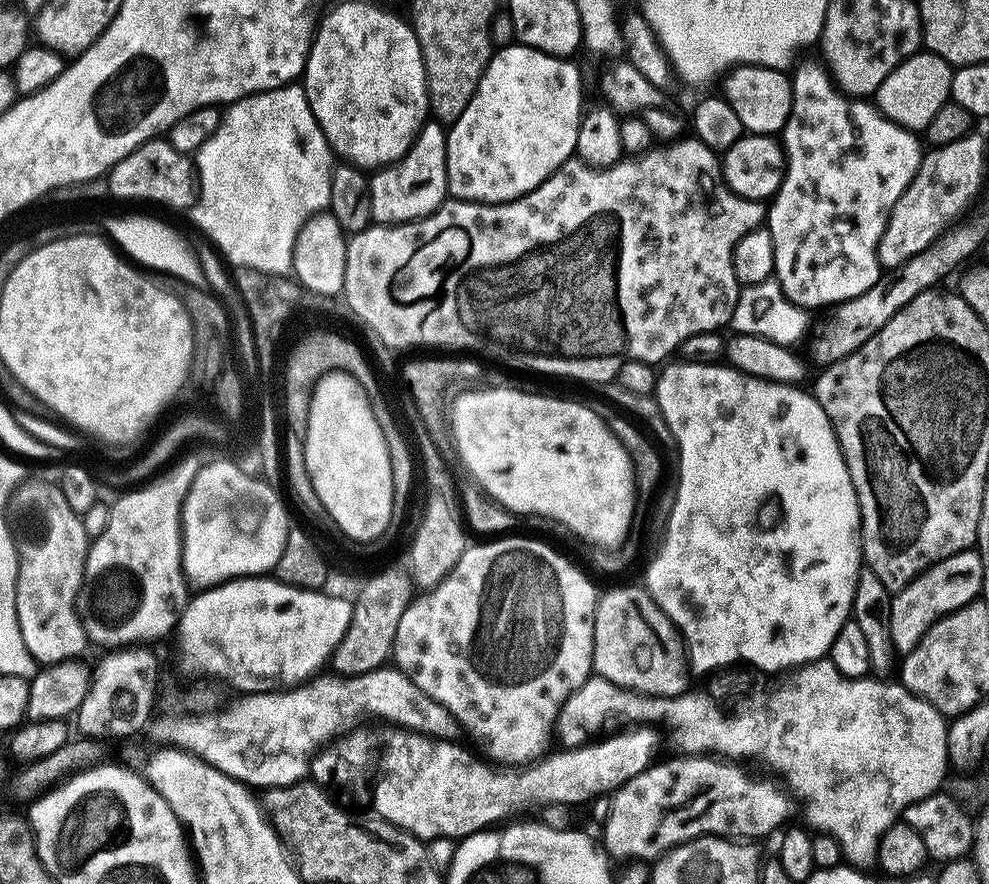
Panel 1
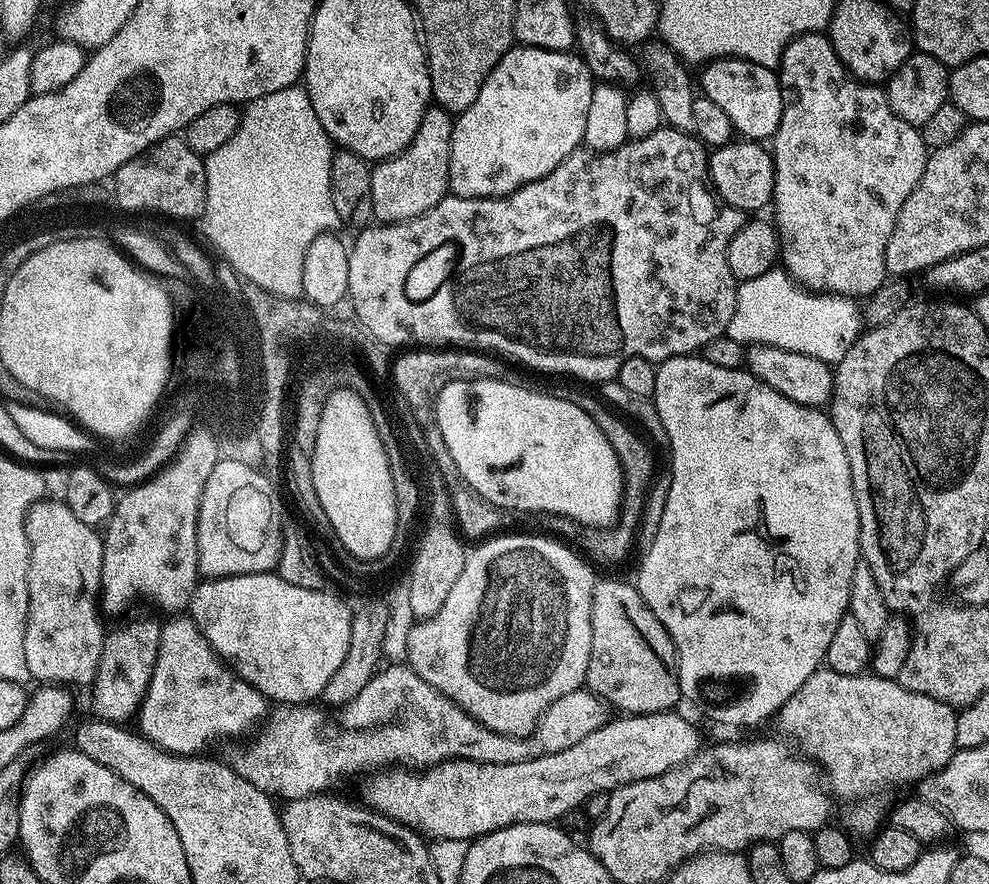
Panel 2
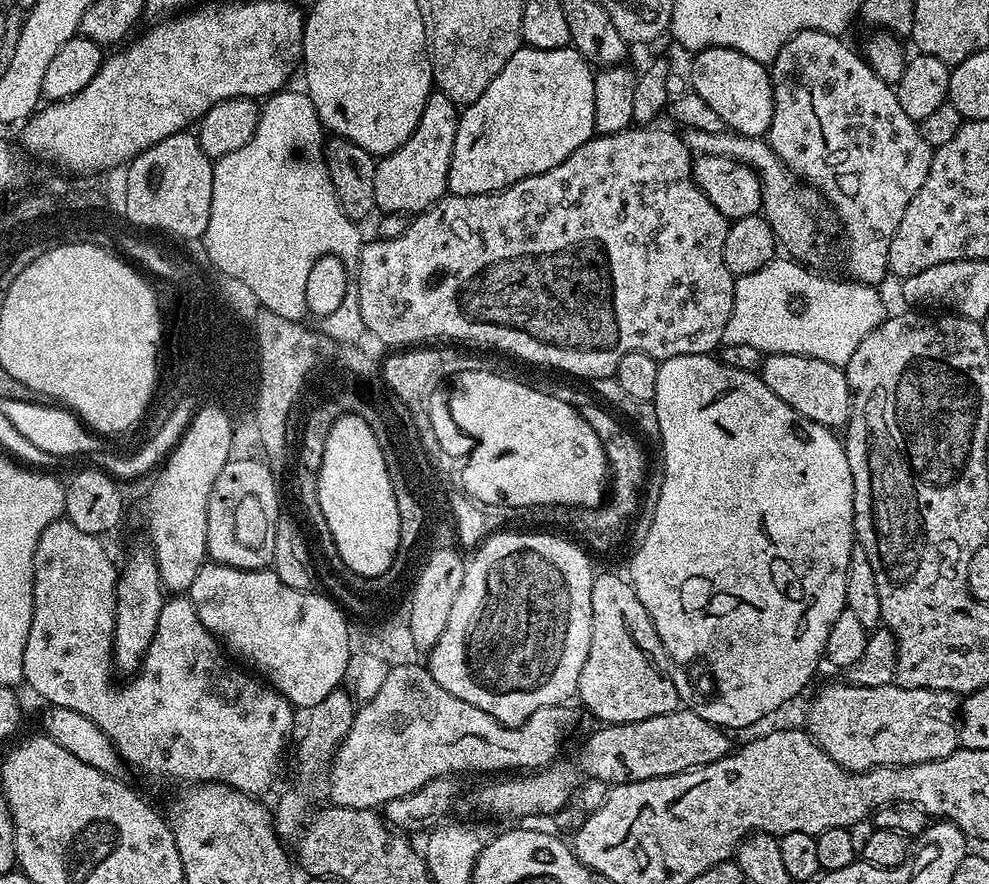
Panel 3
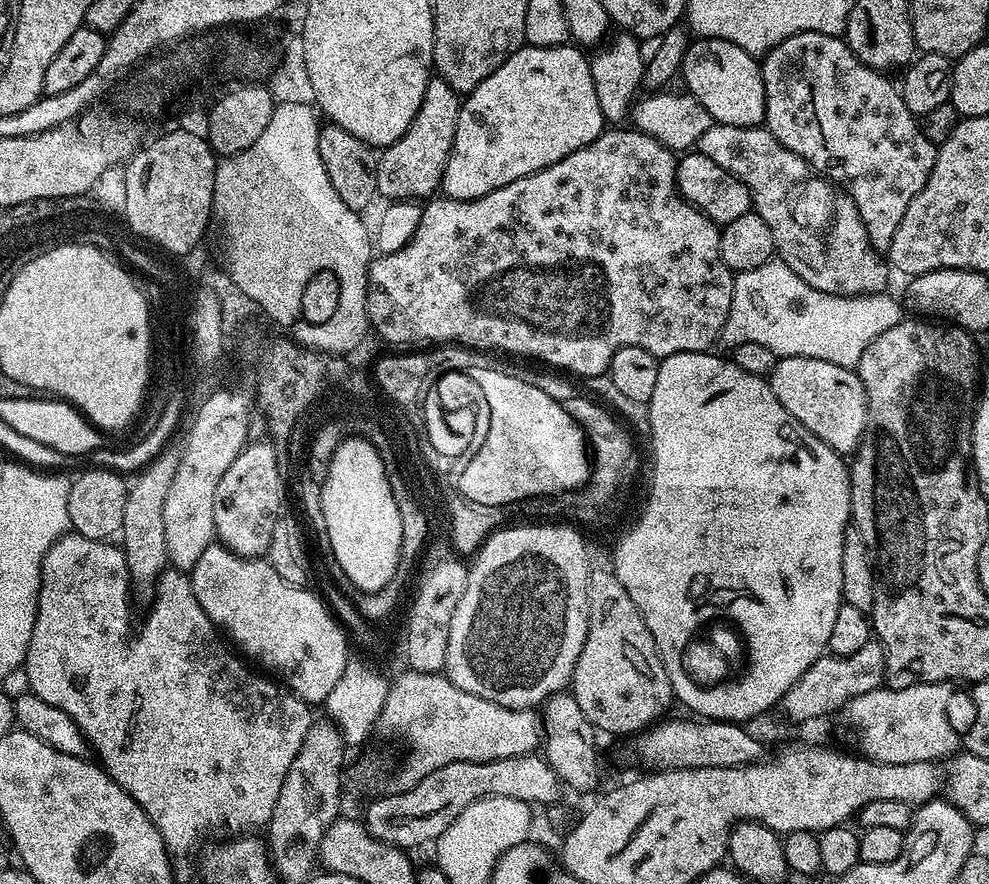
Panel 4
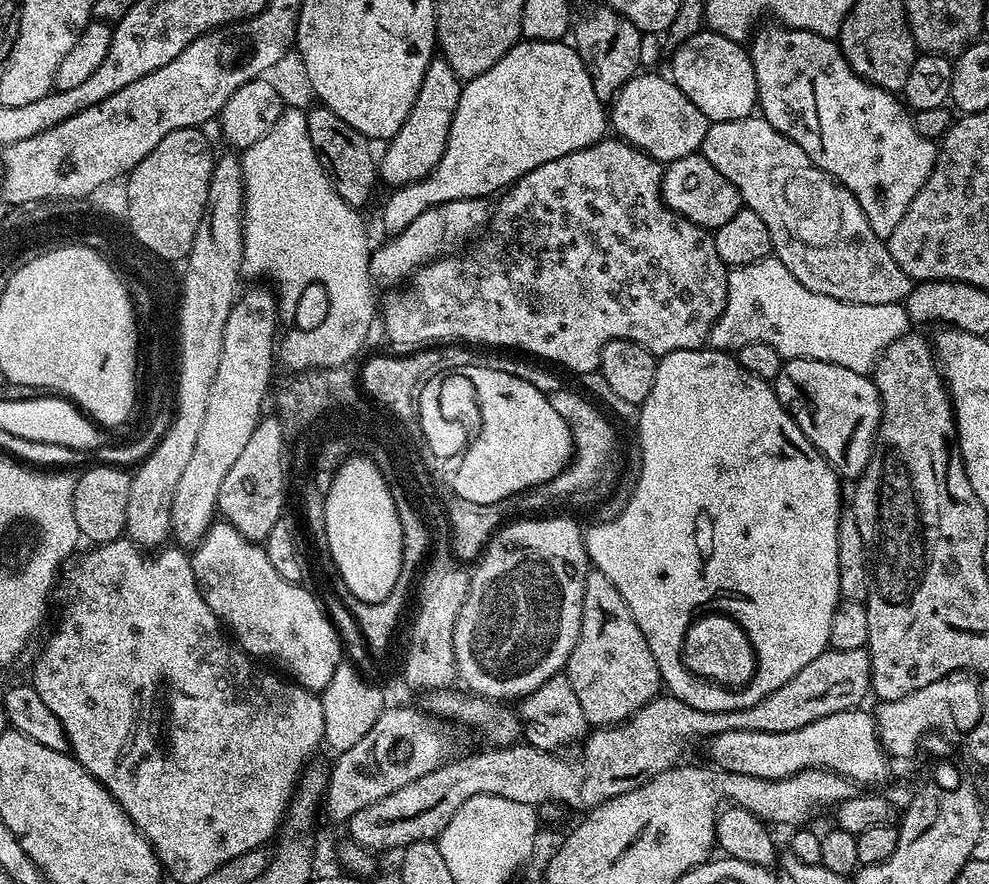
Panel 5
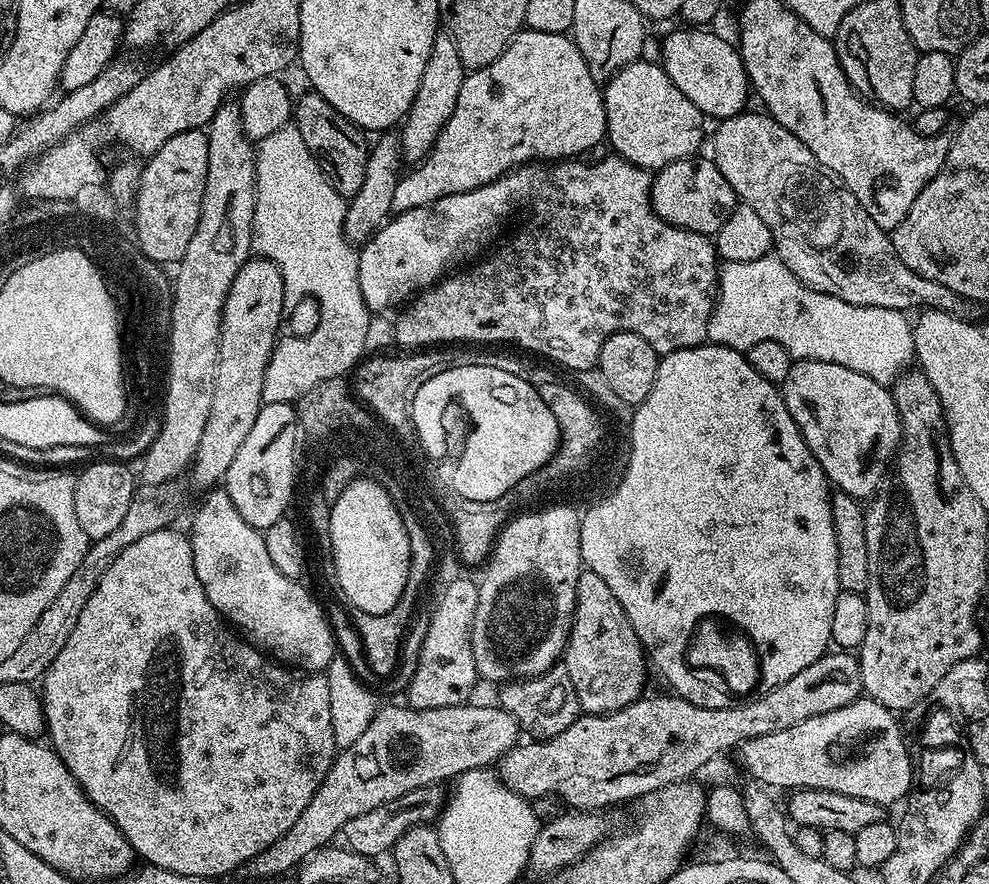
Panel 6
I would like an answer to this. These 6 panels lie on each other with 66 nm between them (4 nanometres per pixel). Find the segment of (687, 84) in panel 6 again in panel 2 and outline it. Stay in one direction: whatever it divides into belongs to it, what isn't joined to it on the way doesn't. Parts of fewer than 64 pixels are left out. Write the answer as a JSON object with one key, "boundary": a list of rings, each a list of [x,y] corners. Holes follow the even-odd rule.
{"boundary":[[[721,58],[703,65],[700,80],[698,76],[698,88],[703,95],[710,98],[710,102],[718,102],[722,110],[732,119],[732,125],[741,137],[752,142],[764,142],[775,137],[778,126],[782,122],[782,116],[786,107],[784,100],[784,88],[780,85],[781,77],[775,71],[761,64],[754,63],[753,60],[741,60],[739,58]]]}

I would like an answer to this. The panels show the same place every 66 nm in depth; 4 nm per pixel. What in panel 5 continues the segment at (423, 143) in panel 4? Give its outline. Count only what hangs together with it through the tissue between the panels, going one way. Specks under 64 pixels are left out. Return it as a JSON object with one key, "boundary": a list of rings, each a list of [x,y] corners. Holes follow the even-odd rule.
{"boundary":[[[433,58],[422,74],[422,86],[418,86],[418,98],[406,114],[406,122],[394,134],[391,140],[383,145],[384,153],[378,156],[378,176],[388,183],[389,189],[401,188],[418,182],[438,166],[450,138],[450,122],[454,122],[454,110],[458,110],[458,98],[462,82],[450,70],[450,62],[443,58]]]}

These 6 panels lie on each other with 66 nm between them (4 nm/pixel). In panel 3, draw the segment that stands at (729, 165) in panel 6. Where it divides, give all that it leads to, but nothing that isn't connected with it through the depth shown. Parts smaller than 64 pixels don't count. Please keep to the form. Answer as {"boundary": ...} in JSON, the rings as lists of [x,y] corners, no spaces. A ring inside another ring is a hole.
{"boundary":[[[687,129],[683,133],[684,143],[693,153],[706,156],[725,156],[737,160],[752,168],[762,186],[762,215],[774,230],[779,247],[784,248],[791,259],[805,265],[816,266],[828,256],[828,236],[820,229],[816,219],[820,216],[819,197],[813,189],[800,186],[801,181],[794,175],[792,169],[786,167],[778,154],[768,145],[767,139],[759,136],[740,136],[738,133],[725,130],[722,132],[707,132],[706,130]]]}

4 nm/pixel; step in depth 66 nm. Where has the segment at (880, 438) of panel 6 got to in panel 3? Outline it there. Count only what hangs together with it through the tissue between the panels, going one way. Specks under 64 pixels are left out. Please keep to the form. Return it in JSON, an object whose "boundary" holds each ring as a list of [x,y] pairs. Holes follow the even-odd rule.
{"boundary":[[[773,352],[765,355],[760,366],[759,377],[798,414],[818,422],[823,428],[840,430],[848,423],[852,412],[852,391],[848,388],[848,379],[844,377],[844,368],[835,368],[831,359],[820,360],[815,354],[799,352]]]}

